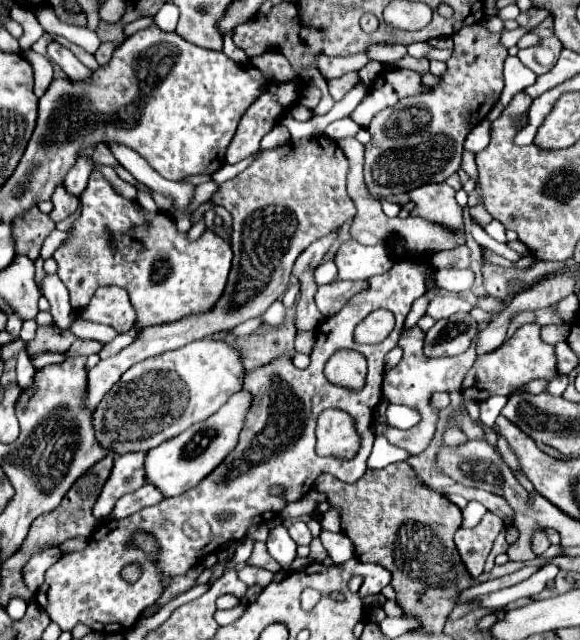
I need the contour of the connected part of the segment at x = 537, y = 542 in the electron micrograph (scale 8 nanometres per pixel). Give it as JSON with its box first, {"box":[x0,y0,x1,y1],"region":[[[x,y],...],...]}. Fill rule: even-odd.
{"box":[532,528,550,556],"region":[[[538,528],[538,530],[534,532],[534,536],[532,536],[532,552],[539,556],[548,550],[548,546],[550,546],[550,542],[548,542],[544,530]]]}

